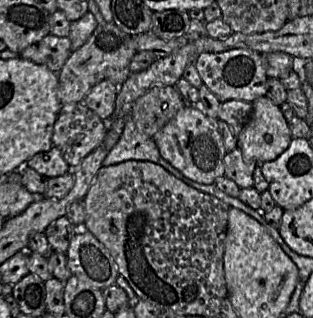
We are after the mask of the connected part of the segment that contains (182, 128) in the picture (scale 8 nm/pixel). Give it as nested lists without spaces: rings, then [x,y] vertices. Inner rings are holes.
[[[185,105],[153,136],[160,155],[185,177],[210,185],[224,176],[224,157],[227,154],[217,120],[208,117],[199,106]]]

